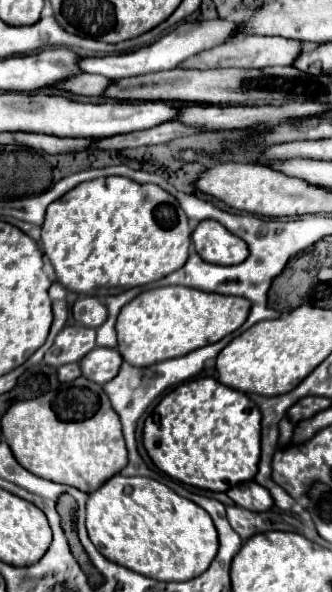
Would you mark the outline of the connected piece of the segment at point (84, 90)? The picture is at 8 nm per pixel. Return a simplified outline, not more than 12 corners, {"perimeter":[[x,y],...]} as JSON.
{"perimeter":[[78,74],[56,90],[84,96],[100,96],[108,78],[98,74]]}

